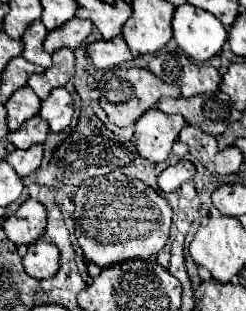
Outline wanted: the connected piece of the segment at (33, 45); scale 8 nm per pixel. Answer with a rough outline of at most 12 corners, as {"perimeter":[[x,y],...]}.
{"perimeter":[[40,20],[26,28],[22,56],[52,66],[50,54],[44,52],[42,40],[48,30]]}

